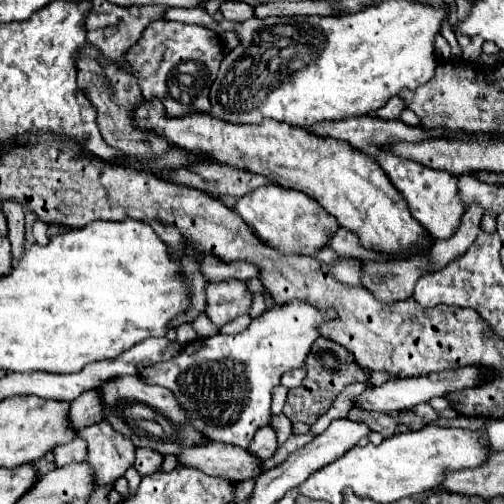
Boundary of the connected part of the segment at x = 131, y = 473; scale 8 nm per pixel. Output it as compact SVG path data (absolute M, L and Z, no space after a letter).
M129 468L129 470L125 472L125 478L129 480L129 494L127 494L127 498L125 498L125 500L129 500L129 498L133 498L133 494L137 492L137 488L139 488L139 484L141 484L141 476L139 476L139 472L137 472L137 470Z

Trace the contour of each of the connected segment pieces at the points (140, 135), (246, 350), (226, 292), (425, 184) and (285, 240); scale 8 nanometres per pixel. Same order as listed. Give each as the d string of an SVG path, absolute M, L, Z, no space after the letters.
M85 44L81 48L79 58L77 58L77 70L79 70L79 74L77 74L79 88L85 90L91 104L97 108L97 124L99 124L103 140L109 146L119 148L129 160L149 160L151 156L159 156L167 150L169 142L163 136L157 136L153 130L141 130L141 126L133 118L135 110L143 102L135 76L131 76L125 70L121 70L119 66L107 62L101 56L101 52L91 44Z
M289 302L285 306L273 306L271 310L265 310L259 318L253 318L245 332L239 332L235 336L217 334L203 340L193 340L183 346L177 358L169 362L157 362L141 370L141 380L147 384L157 384L163 388L169 388L173 396L179 400L181 408L187 414L189 424L199 430L207 440L217 440L225 444L235 444L241 448L247 448L253 440L255 432L263 426L271 424L271 392L279 384L279 378L293 368L301 368L305 364L305 358L311 350L311 344L315 338L319 338L317 324L331 318L333 312L319 312L307 302Z
M239 280L207 282L205 296L207 296L205 314L217 328L221 328L223 324L231 322L241 314L247 314L253 298L245 282L239 282Z
M383 146L379 148L375 156L377 164L385 170L393 186L403 194L403 198L409 204L411 216L433 236L433 238L449 238L461 222L461 216L465 212L465 206L457 192L457 178L449 176L449 172L433 172L433 168L425 168L413 160L405 160L403 156L397 156L391 148Z
M277 184L255 188L253 192L241 196L233 210L249 224L261 242L275 248L281 254L305 254L313 256L317 250L329 244L331 236L337 232L339 224L329 212L325 212L313 198L299 190L281 188Z

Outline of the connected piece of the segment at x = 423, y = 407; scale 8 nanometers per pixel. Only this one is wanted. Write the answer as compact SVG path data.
M427 402L415 406L411 409L411 411L417 413L419 416L424 418L427 423L431 423L437 419L437 414L435 414L435 410L433 410L433 408L431 408L431 406Z

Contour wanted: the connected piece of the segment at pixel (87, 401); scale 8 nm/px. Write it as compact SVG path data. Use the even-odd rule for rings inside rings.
M87 390L77 400L71 402L71 408L69 408L69 426L75 432L79 432L81 428L85 428L89 424L97 424L101 420L103 420L101 400L99 400L95 390Z

